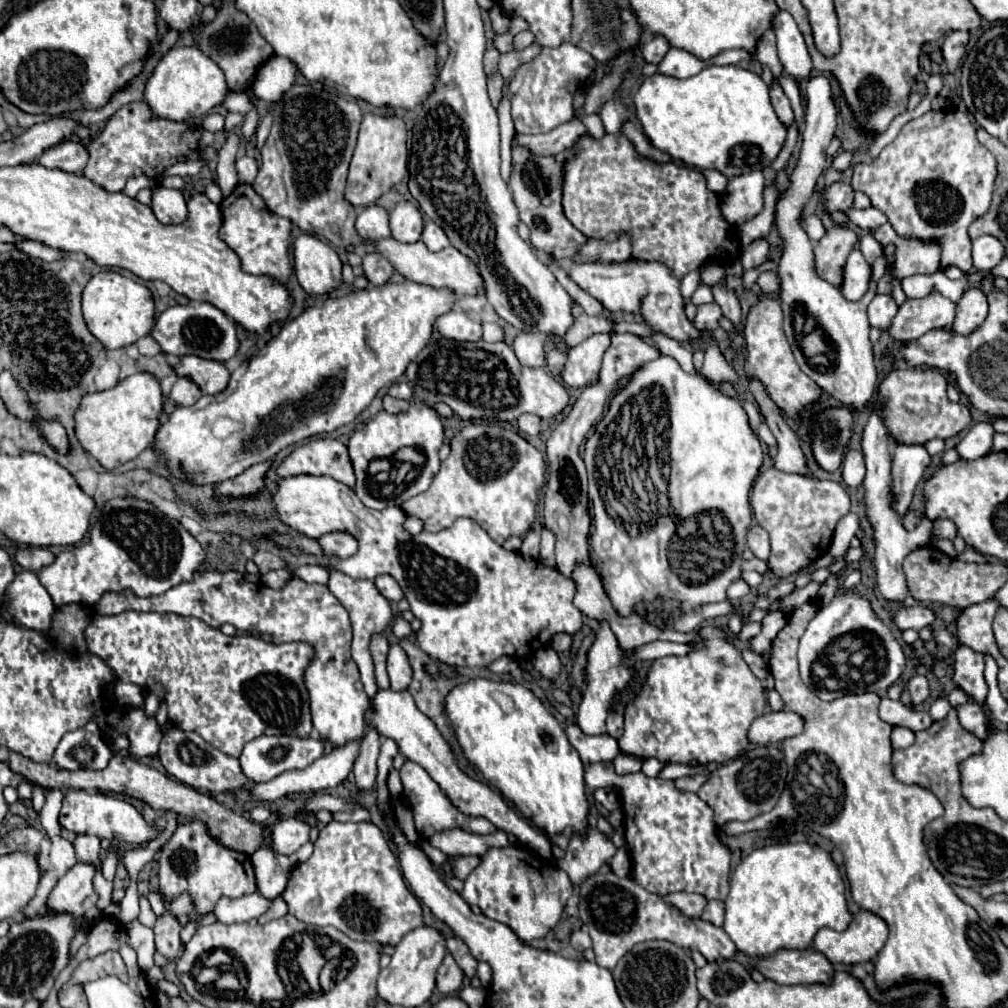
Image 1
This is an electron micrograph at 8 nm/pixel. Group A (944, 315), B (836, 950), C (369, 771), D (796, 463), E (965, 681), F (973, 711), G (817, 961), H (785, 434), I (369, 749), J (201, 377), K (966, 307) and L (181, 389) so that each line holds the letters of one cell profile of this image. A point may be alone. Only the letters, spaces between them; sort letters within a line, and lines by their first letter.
A
B
C I
D H
E
F
G
J
K
L

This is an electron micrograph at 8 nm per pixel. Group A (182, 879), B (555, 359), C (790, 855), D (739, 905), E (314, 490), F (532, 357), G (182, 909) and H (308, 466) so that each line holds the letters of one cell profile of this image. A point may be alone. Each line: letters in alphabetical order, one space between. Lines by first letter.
A
B
C D
E
F
G
H

